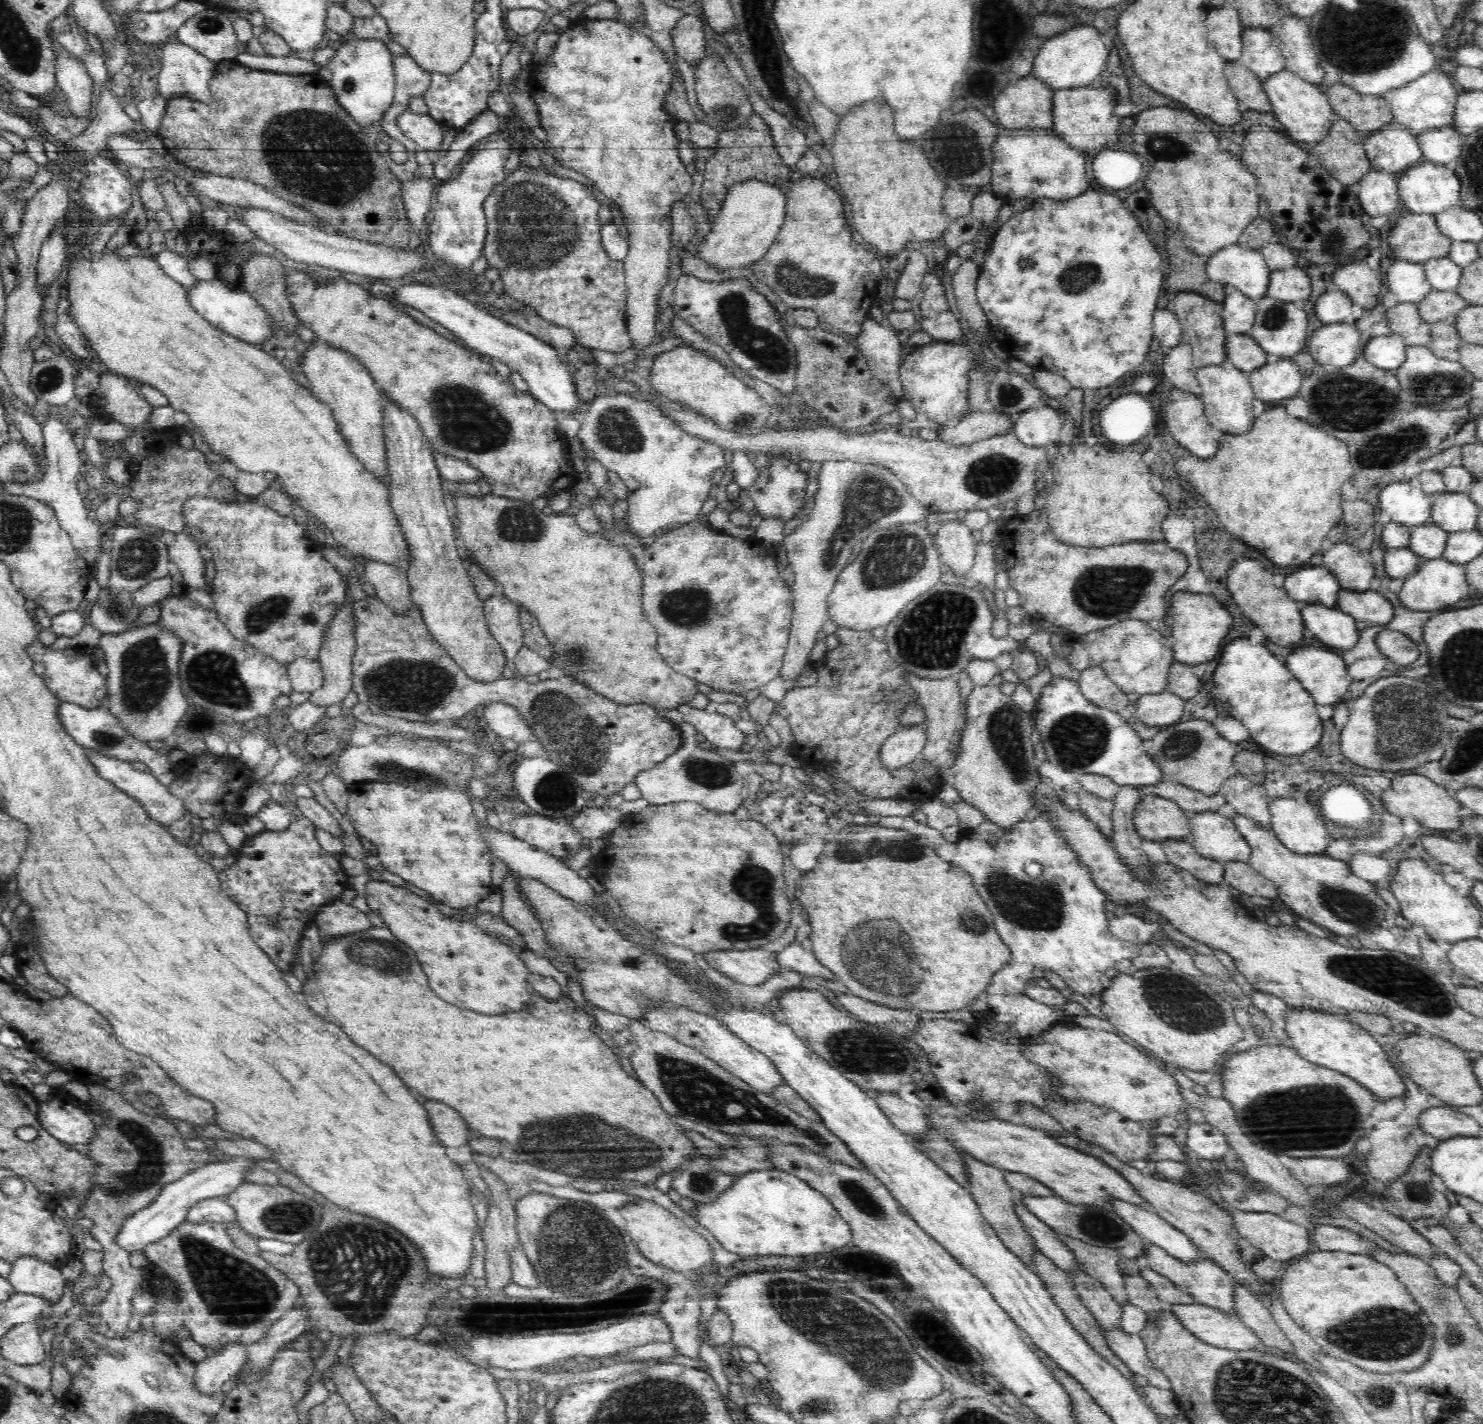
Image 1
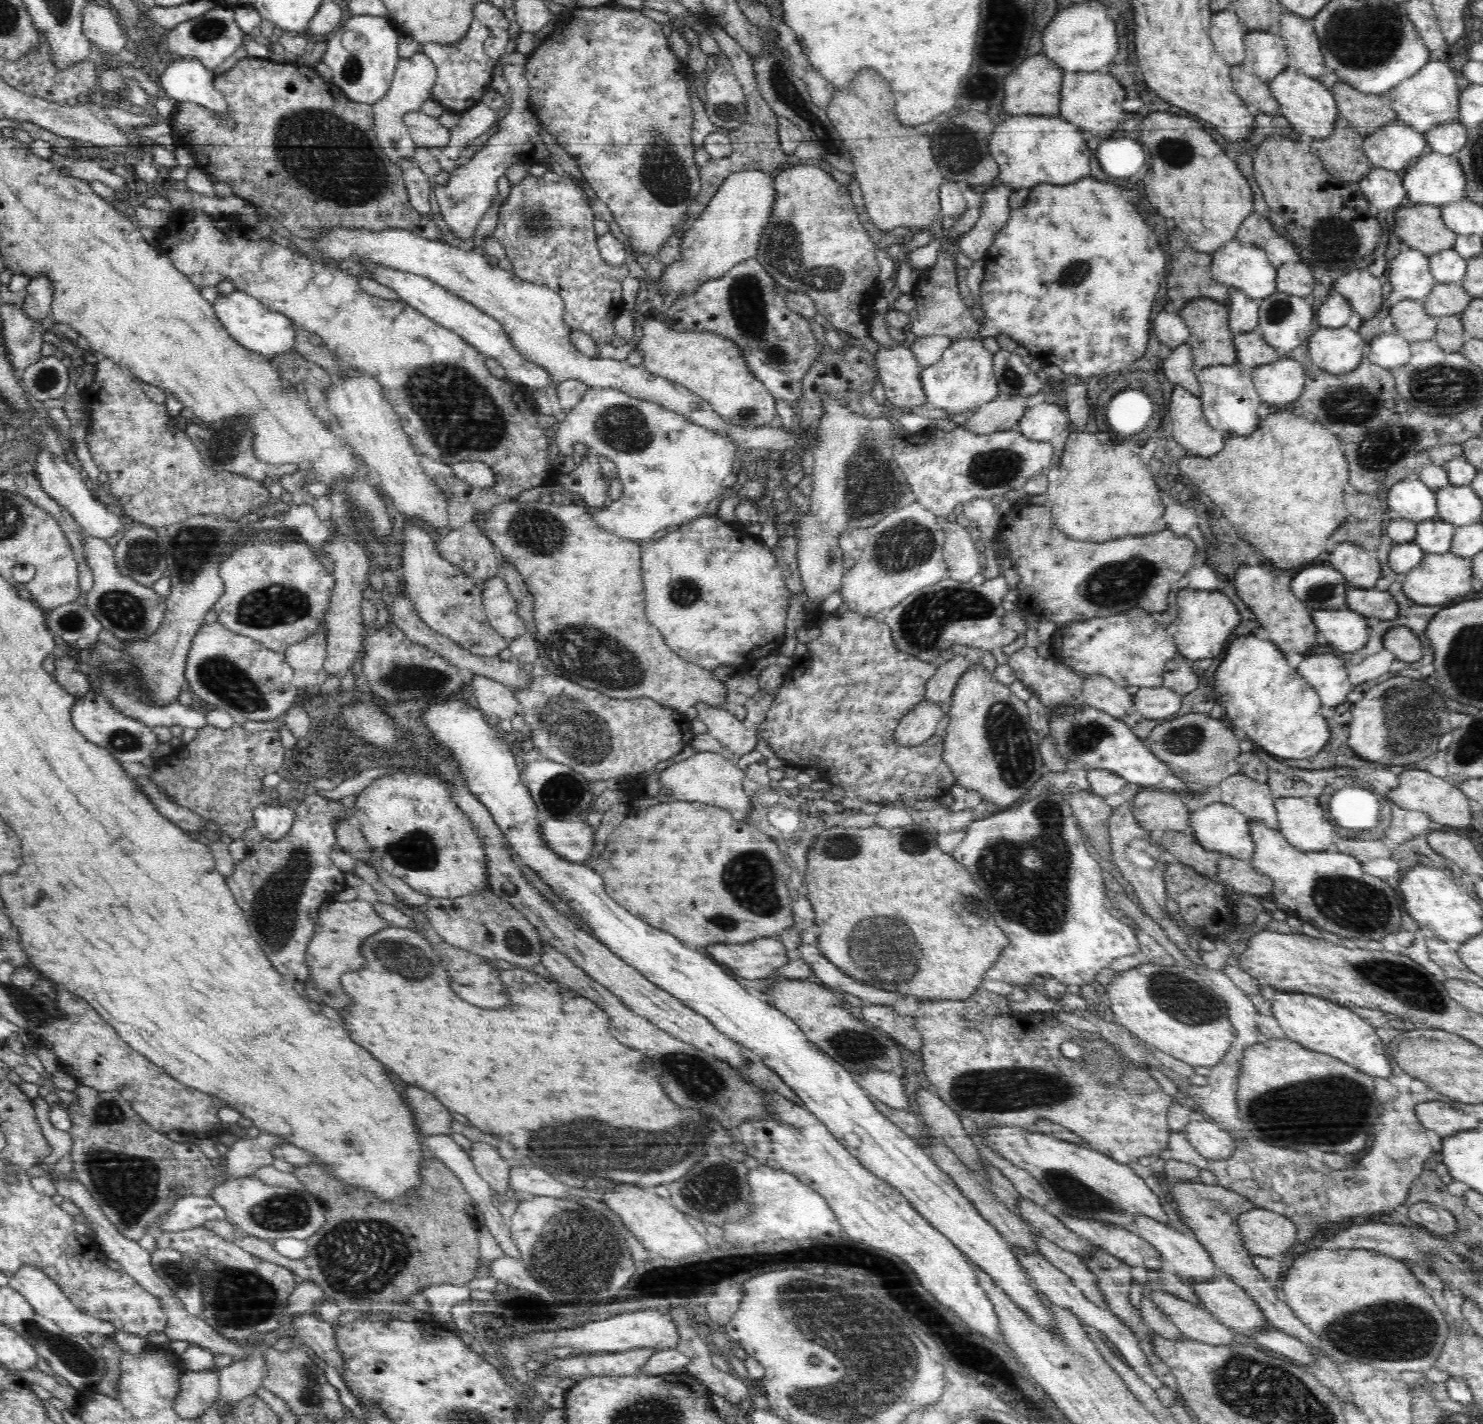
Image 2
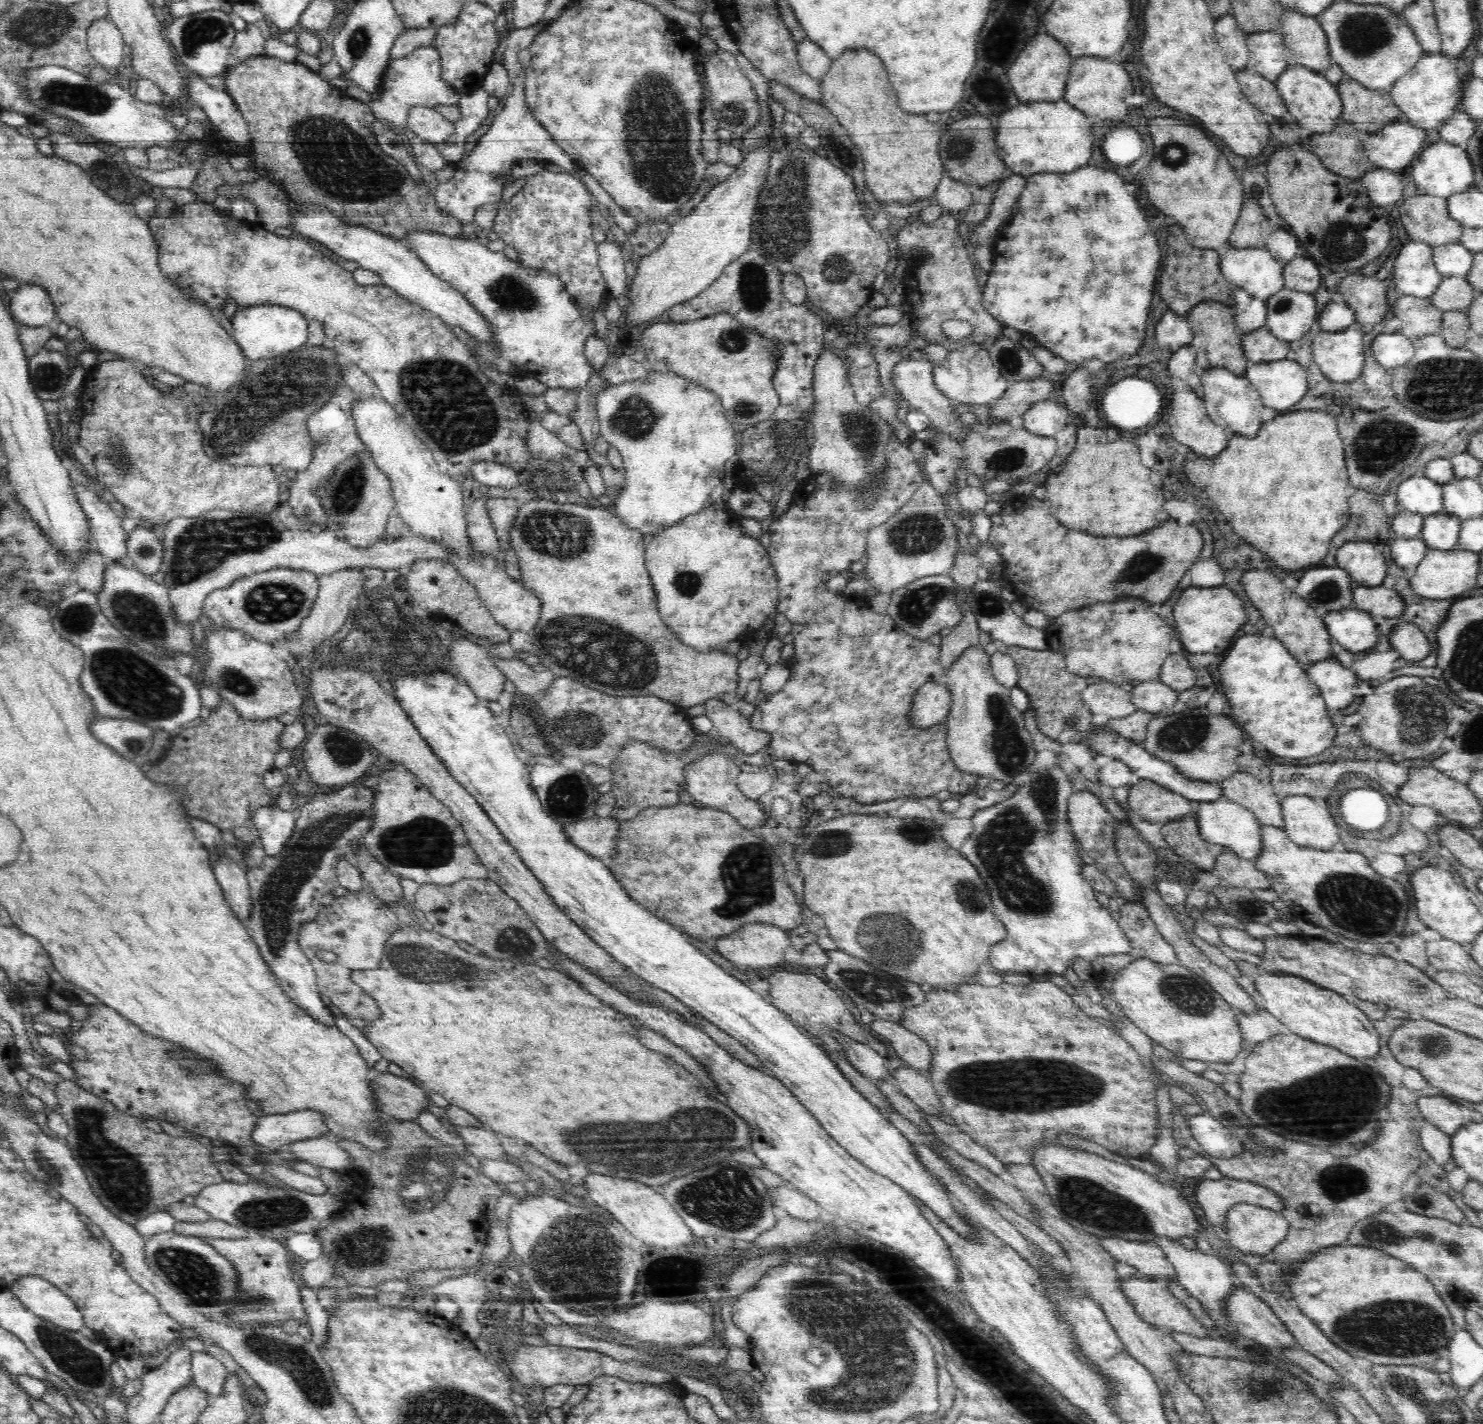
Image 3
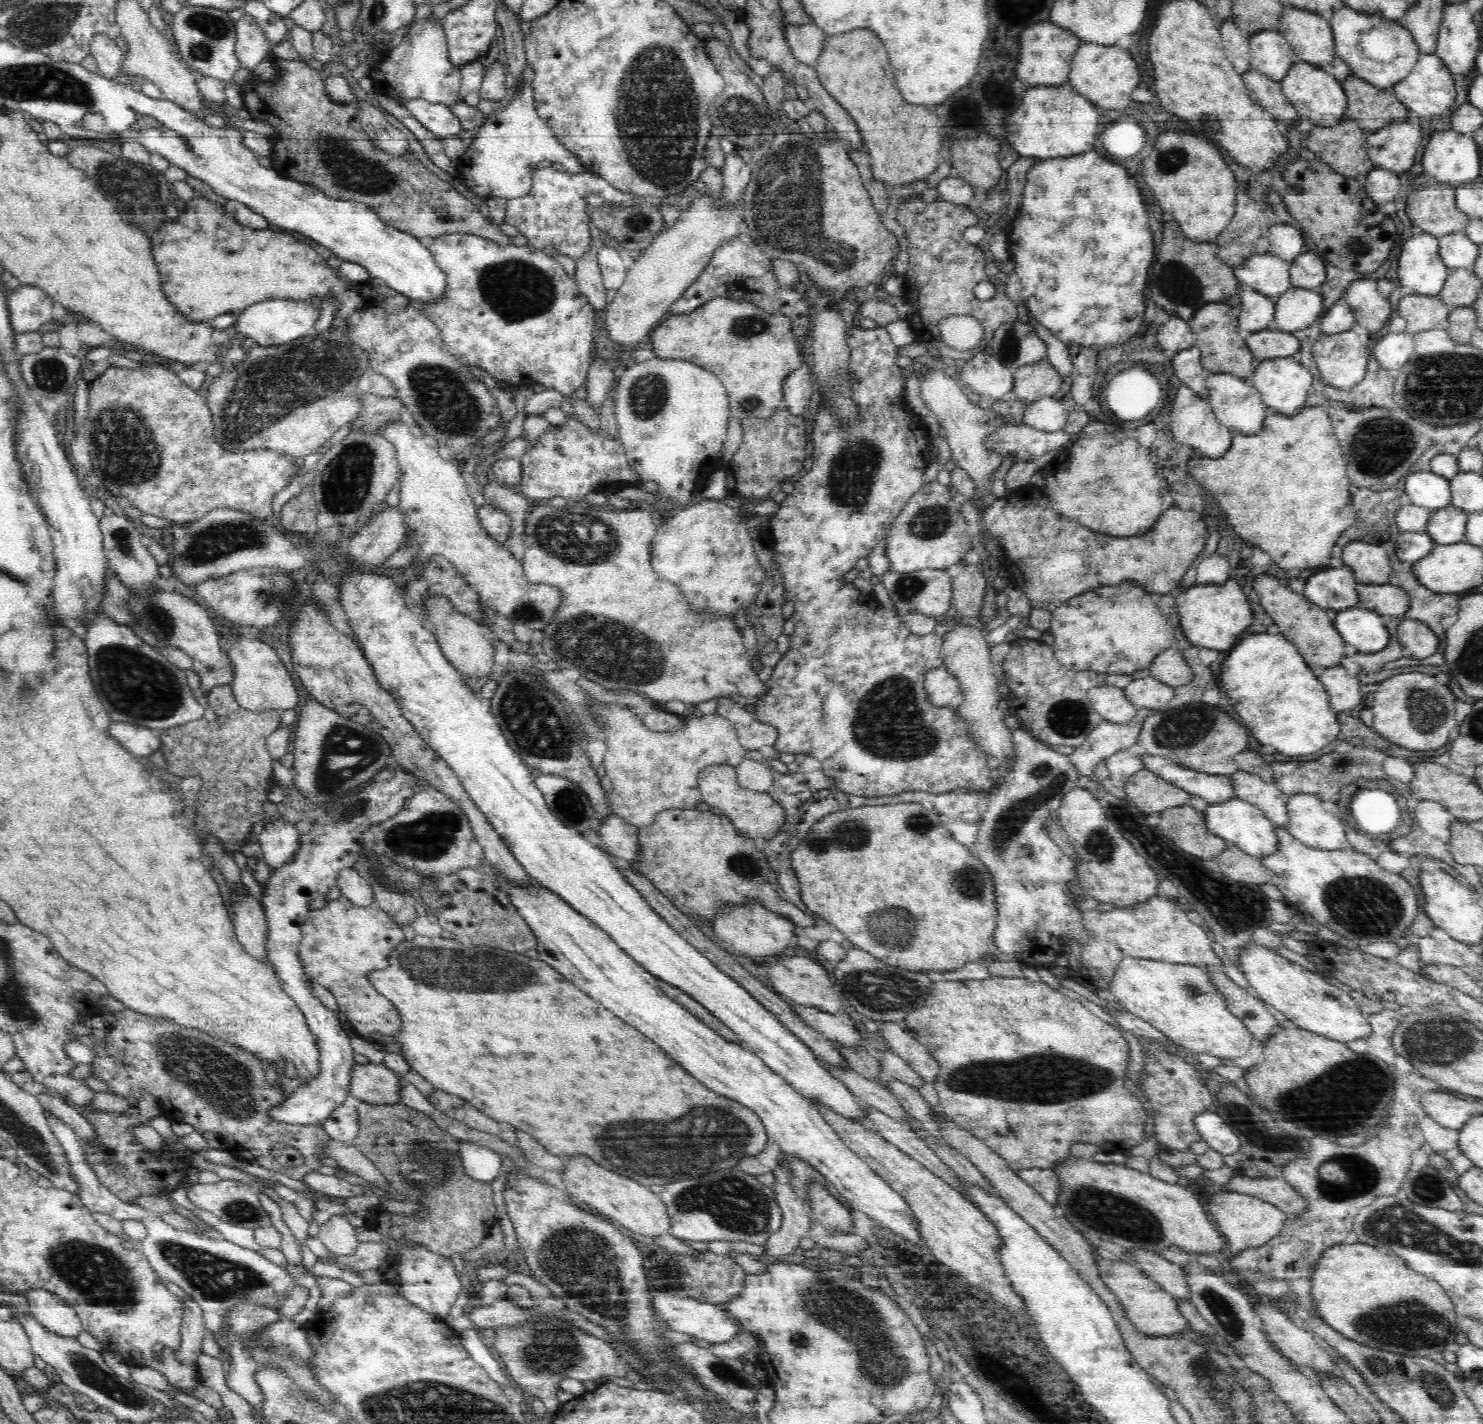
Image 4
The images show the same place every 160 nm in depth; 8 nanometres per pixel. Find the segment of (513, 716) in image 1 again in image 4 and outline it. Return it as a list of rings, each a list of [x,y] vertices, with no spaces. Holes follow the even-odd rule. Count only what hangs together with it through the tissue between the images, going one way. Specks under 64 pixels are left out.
[[[424,596],[425,612],[430,622],[437,630],[435,636],[442,653],[454,665],[463,676],[495,675],[497,665],[494,661],[494,645],[492,643],[493,633],[488,626],[480,624],[473,617],[466,616],[465,613],[458,612],[453,607],[452,601],[446,596]]]

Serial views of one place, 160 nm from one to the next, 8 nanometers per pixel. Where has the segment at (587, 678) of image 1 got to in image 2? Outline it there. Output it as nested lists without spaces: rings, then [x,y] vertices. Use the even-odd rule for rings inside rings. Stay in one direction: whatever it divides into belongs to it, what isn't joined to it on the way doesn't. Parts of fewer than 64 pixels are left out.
[[[510,500],[496,504],[492,509],[489,509],[489,513],[480,511],[473,513],[472,521],[492,541],[494,548],[501,554],[500,559],[513,564],[514,568],[522,574],[524,582],[528,586],[528,591],[534,598],[534,626],[537,630],[534,639],[539,644],[539,652],[543,654],[539,659],[540,664],[550,674],[562,676],[562,678],[571,680],[588,689],[601,692],[606,696],[614,697],[615,699],[650,698],[656,700],[658,704],[668,705],[672,709],[677,709],[678,712],[685,713],[690,719],[694,719],[697,716],[695,706],[698,703],[706,703],[718,707],[721,702],[726,700],[726,694],[729,689],[724,688],[722,682],[716,682],[710,672],[704,672],[706,668],[702,668],[700,665],[696,665],[692,661],[686,661],[684,657],[674,654],[664,644],[664,638],[660,636],[658,628],[654,628],[648,622],[646,614],[644,614],[644,584],[642,584],[642,578],[640,578],[641,554],[643,551],[640,549],[641,542],[616,536],[608,530],[606,532],[600,530],[601,525],[596,526],[598,523],[594,521],[594,513],[595,510],[591,510],[585,505],[580,510],[580,506],[556,505],[553,502],[548,504],[544,503],[544,501],[523,503]],[[562,626],[564,626],[564,646],[562,648],[544,648],[546,642],[550,642],[550,638],[562,630]]]

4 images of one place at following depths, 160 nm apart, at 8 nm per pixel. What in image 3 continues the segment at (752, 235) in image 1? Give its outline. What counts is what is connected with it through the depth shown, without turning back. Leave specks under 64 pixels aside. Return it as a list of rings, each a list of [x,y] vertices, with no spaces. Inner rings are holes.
[[[762,137],[761,141],[746,152],[740,166],[720,184],[713,186],[710,192],[703,197],[694,210],[684,217],[671,220],[670,232],[666,240],[646,256],[636,258],[638,272],[634,276],[632,288],[630,288],[630,314],[628,314],[628,325],[638,326],[642,322],[650,322],[658,318],[668,308],[680,304],[682,301],[690,300],[698,295],[708,285],[719,277],[726,265],[730,264],[735,257],[742,256],[750,249],[752,227],[751,221],[755,214],[755,204],[758,194],[762,189],[763,180],[769,168],[771,151],[770,137]]]

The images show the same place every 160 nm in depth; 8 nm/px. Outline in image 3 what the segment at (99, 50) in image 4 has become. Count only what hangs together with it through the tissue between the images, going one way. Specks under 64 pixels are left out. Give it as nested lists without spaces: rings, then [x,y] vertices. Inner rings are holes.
[[[108,17],[92,22],[87,30],[87,46],[98,66],[114,72],[122,62],[124,39]]]

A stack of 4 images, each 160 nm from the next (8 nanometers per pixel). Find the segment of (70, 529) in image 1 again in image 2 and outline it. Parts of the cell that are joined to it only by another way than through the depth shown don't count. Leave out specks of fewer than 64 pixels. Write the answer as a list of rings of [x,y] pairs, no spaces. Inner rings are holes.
[[[81,530],[81,550],[89,571],[93,574],[93,587],[88,592],[86,606],[91,610],[94,618],[100,622],[104,630],[112,632],[121,641],[132,639],[146,639],[164,622],[164,606],[166,602],[154,588],[141,584],[140,581],[122,575],[116,565],[116,556],[104,539],[88,535]]]

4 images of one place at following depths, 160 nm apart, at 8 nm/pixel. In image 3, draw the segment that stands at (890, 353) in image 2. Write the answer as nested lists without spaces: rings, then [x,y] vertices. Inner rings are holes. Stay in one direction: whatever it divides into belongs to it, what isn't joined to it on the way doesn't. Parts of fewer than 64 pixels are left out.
[[[902,359],[892,369],[892,385],[896,385],[898,395],[903,398],[912,409],[921,410],[936,426],[936,430],[946,433],[949,438],[962,438],[966,426],[958,420],[958,414],[954,412],[952,400],[942,393],[936,382],[934,382],[935,364],[927,360]]]

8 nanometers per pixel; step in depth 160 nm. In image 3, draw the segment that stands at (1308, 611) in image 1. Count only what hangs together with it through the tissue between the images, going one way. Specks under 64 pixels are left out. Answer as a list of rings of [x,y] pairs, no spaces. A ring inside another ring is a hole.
[[[1352,608],[1330,611],[1324,616],[1329,635],[1350,652],[1370,650],[1378,641],[1378,632],[1373,616],[1362,609]]]

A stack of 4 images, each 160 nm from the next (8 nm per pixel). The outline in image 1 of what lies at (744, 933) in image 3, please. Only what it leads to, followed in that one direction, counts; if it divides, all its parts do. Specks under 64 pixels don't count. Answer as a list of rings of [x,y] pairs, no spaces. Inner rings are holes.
[[[763,947],[750,950],[714,949],[703,953],[703,956],[710,968],[720,972],[725,979],[751,987],[764,984],[770,976],[782,970],[777,953]]]

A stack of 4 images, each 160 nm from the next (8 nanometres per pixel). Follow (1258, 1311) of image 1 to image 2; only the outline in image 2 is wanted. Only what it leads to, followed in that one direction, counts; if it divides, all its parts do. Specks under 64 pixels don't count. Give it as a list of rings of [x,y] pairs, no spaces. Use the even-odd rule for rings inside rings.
[[[1270,1325],[1270,1327],[1272,1327],[1272,1330],[1260,1332],[1260,1334],[1252,1336],[1258,1345],[1284,1355],[1295,1362],[1311,1366],[1315,1358],[1314,1355],[1308,1351],[1307,1344],[1301,1343],[1300,1340],[1291,1336],[1291,1334],[1283,1333],[1272,1325]]]

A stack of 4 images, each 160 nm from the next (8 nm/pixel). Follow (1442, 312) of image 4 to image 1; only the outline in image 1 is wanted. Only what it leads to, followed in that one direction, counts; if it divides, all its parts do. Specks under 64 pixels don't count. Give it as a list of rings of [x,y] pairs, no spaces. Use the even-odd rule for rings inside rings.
[[[1398,303],[1386,312],[1386,318],[1392,333],[1402,336],[1407,347],[1431,342],[1432,323],[1422,321],[1419,303]]]

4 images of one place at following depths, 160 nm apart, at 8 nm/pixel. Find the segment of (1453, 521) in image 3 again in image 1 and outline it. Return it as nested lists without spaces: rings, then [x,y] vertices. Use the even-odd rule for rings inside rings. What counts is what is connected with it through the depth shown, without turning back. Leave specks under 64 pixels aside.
[[[1428,522],[1413,527],[1407,547],[1425,559],[1440,558],[1447,545],[1448,531],[1440,524]]]

